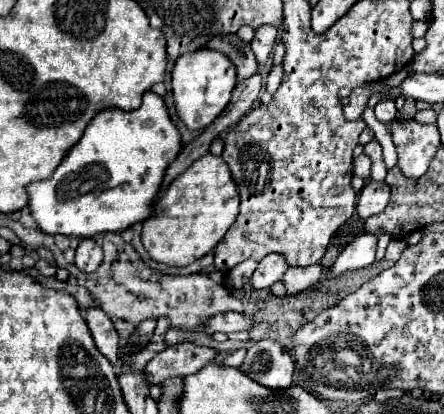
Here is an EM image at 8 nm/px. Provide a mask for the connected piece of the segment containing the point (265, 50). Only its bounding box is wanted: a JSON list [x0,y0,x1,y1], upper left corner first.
[250,26,278,64]

